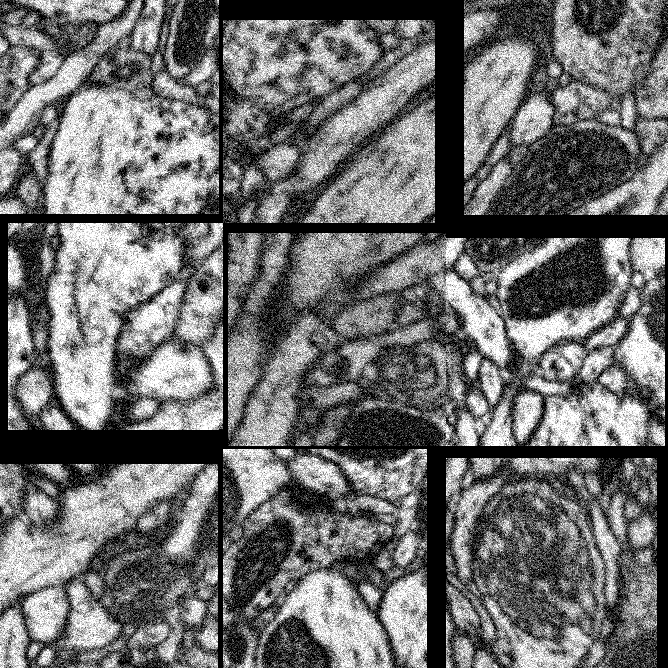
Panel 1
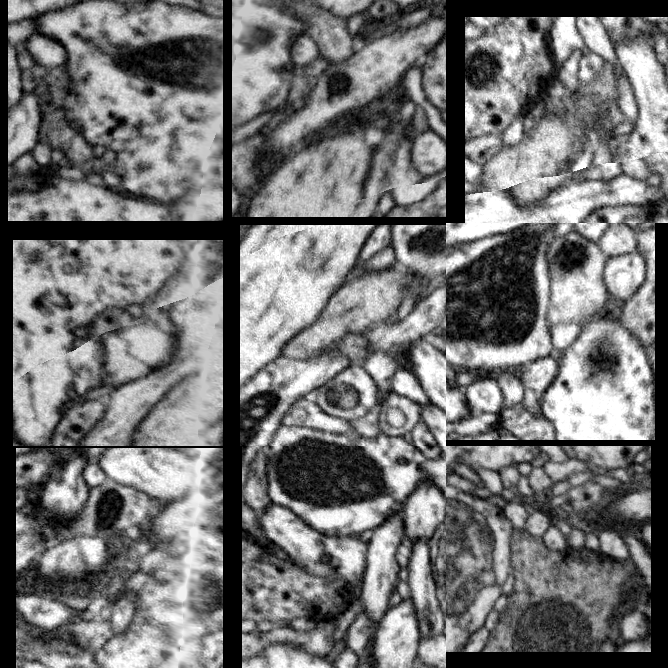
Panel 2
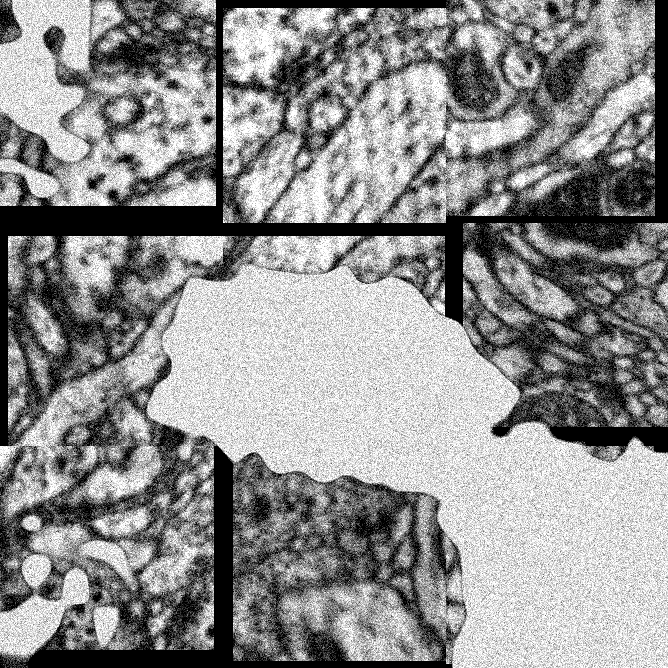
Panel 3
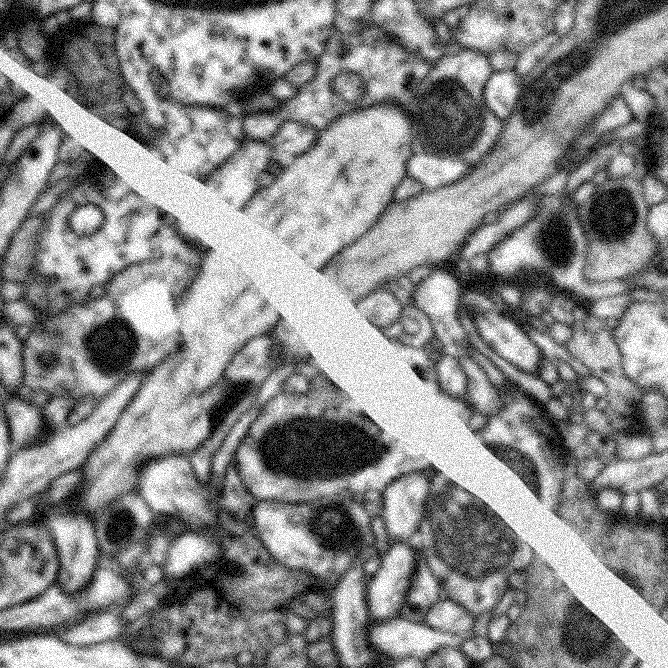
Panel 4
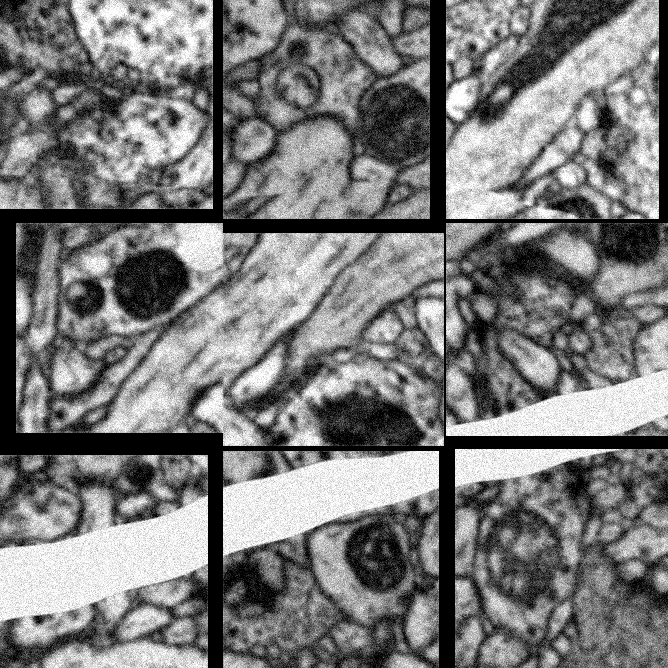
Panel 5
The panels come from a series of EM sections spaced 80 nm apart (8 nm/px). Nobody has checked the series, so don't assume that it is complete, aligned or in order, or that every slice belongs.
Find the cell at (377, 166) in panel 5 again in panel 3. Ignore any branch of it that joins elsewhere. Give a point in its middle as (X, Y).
(454, 138)

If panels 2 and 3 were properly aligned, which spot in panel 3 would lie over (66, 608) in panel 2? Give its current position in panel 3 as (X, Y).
(119, 520)

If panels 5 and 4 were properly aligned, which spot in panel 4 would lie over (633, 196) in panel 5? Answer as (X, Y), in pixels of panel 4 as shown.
(667, 184)

